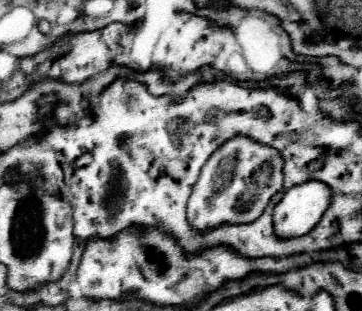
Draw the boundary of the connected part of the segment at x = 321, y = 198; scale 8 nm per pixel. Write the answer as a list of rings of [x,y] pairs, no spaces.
[[[308,180],[308,182],[302,182],[298,186],[284,190],[282,200],[274,208],[274,230],[276,230],[276,234],[282,238],[294,238],[294,236],[302,236],[302,234],[310,232],[320,222],[324,210],[328,210],[332,194],[334,194],[332,188],[324,182],[318,182],[318,180]]]

